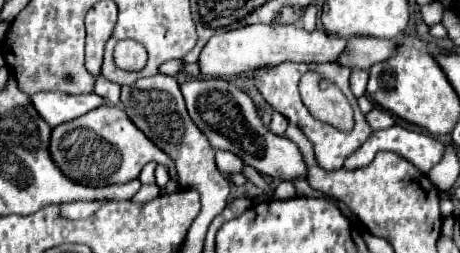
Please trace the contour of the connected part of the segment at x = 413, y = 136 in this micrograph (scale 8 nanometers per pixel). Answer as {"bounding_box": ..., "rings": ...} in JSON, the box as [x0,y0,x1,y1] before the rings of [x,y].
{"bounding_box":[344,126,444,172],"rings":[[[390,126],[384,130],[376,130],[370,134],[370,138],[354,150],[344,160],[344,168],[354,170],[354,168],[364,168],[372,162],[372,158],[382,152],[382,150],[392,150],[410,160],[420,172],[428,172],[434,164],[440,162],[444,154],[444,144],[438,142],[434,136],[424,134],[424,132],[410,132],[400,126]]]}

